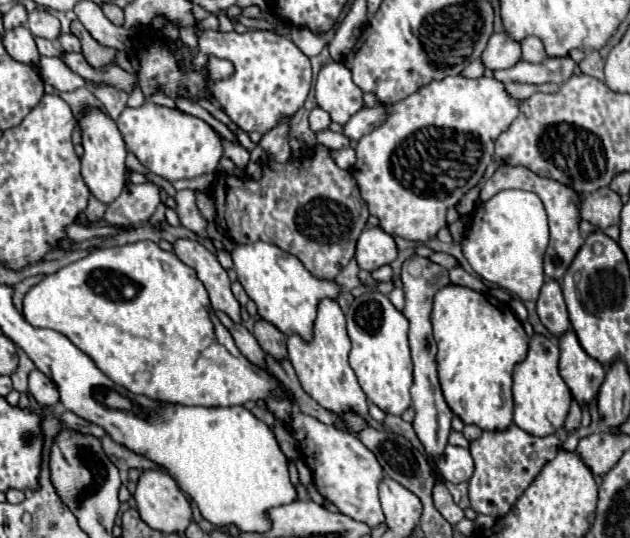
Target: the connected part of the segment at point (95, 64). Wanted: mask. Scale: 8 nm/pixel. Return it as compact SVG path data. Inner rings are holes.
M74 20L74 22L72 22L72 34L80 38L80 42L82 42L82 54L84 54L86 62L88 62L92 68L100 70L100 68L108 66L108 64L114 60L116 50L100 46L100 44L88 34L88 30L80 24L80 20Z

